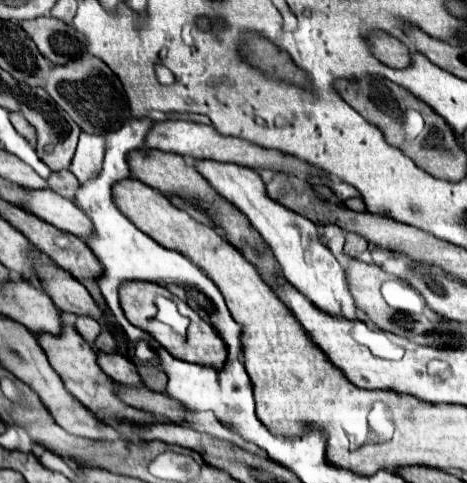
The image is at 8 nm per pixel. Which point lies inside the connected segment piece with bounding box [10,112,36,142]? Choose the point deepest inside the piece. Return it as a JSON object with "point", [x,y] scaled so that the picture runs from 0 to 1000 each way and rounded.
{"point":[39,253]}

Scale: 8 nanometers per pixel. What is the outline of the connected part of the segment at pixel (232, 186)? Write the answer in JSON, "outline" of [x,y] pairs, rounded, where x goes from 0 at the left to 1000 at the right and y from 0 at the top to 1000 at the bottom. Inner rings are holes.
{"outline":[[[411,331],[415,348],[450,373],[450,381],[505,431],[514,431],[535,464],[561,484],[578,518],[587,522],[604,571],[621,592],[630,592],[642,609],[651,609],[677,638],[707,654],[732,654],[741,663],[767,663],[775,650],[767,646],[767,634],[745,600],[741,563],[724,547],[724,538],[711,530],[711,522],[685,501],[677,468],[664,455],[651,455],[651,447],[634,447],[634,439],[617,439],[604,422],[591,422],[574,410],[565,377],[557,360],[540,348],[522,348],[510,340],[471,340],[458,331]]]}

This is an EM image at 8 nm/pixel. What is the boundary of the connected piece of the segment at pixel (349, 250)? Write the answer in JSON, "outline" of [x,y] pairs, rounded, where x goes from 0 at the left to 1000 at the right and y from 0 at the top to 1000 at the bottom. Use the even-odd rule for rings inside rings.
{"outline":[[[745,484],[741,489],[741,505],[737,505],[737,526],[749,534],[771,534],[775,522],[788,518],[788,501],[775,489],[762,484]]]}

